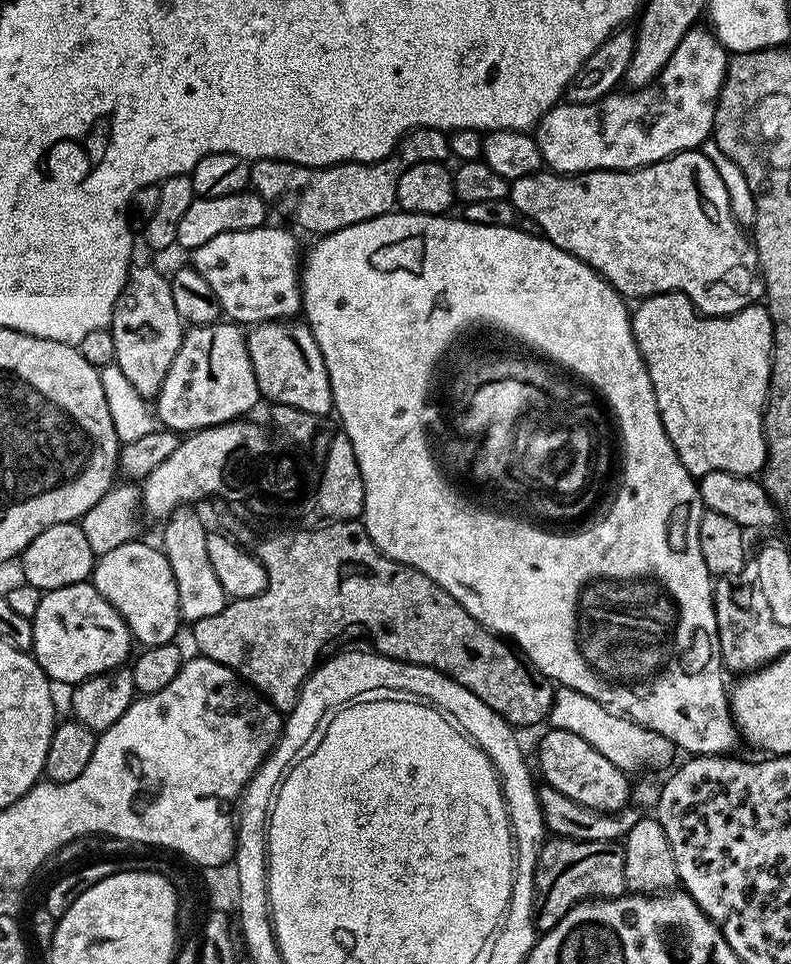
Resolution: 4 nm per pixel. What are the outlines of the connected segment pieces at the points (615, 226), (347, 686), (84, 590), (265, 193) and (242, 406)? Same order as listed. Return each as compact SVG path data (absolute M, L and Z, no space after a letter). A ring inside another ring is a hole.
M703 151L679 152L645 168L631 168L628 172L594 171L561 175L551 170L541 170L533 176L523 176L511 181L510 199L521 217L538 222L544 239L566 250L574 258L586 262L586 266L590 266L602 279L613 284L617 292L625 298L660 296L664 292L683 292L701 313L710 316L732 316L743 308L757 303L764 296L764 277L760 271L760 260L756 257L756 245L749 237L748 240L744 237L745 229L737 222L736 215L732 212L730 198L726 194L726 182L722 182L718 164L710 162L708 154Z
M375 650L367 651L340 652L337 656L330 657L328 661L325 659L313 671L312 675L305 680L303 688L300 689L300 698L296 701L296 708L290 713L291 719L300 721L289 732L287 729L286 734L281 735L280 743L273 748L267 760L260 765L260 769L252 775L254 788L258 792L256 798L254 798L254 806L267 812L272 811L272 800L276 797L276 791L280 788L280 783L284 781L286 774L290 774L294 762L298 762L298 758L306 751L304 744L312 737L313 730L320 727L322 721L329 713L361 698L376 698L381 694L399 694L404 698L419 700L421 704L430 704L433 708L443 712L469 740L472 740L489 756L492 760L492 765L496 767L496 774L500 778L500 788L504 791L504 800L508 804L508 818L512 821L515 851L525 862L534 862L538 859L540 849L544 847L545 841L545 837L543 835L540 836L540 832L543 833L545 831L544 815L536 797L538 784L537 781L532 781L532 772L528 769L527 762L524 761L524 748L520 745L519 738L516 737L517 729L513 725L508 724L506 718L502 718L502 714L490 710L490 706L486 706L486 702L482 702L478 698L478 694L466 690L466 686L454 682L449 676L444 676L438 670L427 668L421 664L408 664L405 660L391 660L389 656L382 656Z
M91 582L43 593L31 622L31 655L36 657L49 680L57 685L75 686L81 680L121 667L133 655L131 630Z
M415 128L397 142L396 148L387 158L375 160L373 164L331 164L328 168L307 168L301 164L287 164L285 160L257 160L250 168L250 188L268 203L269 209L276 211L277 208L286 219L293 220L297 229L305 228L315 234L327 234L393 211L397 207L396 191L402 173L410 170L410 166L418 166L418 162L444 162L449 156L448 136L441 129Z
M217 322L192 326L185 331L178 354L174 354L174 362L170 362L166 382L162 382L162 390L154 397L154 411L165 429L191 434L199 432L201 428L213 428L216 424L227 424L230 420L247 417L248 411L261 400L254 366L250 362L245 329L235 322Z

